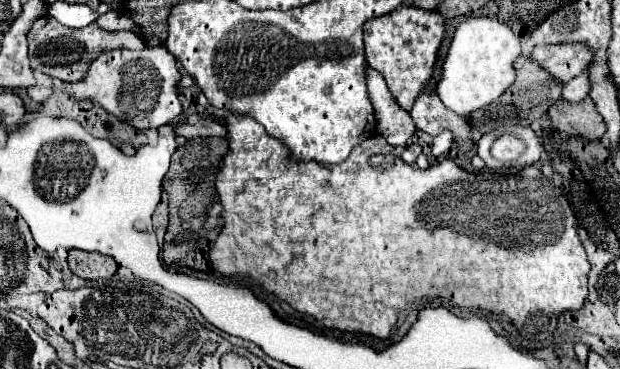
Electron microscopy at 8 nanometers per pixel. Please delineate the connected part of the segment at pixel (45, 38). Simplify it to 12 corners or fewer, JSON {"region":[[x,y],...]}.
{"region":[[52,16],[28,32],[32,70],[78,82],[94,58],[142,50],[134,32],[72,30]]}

